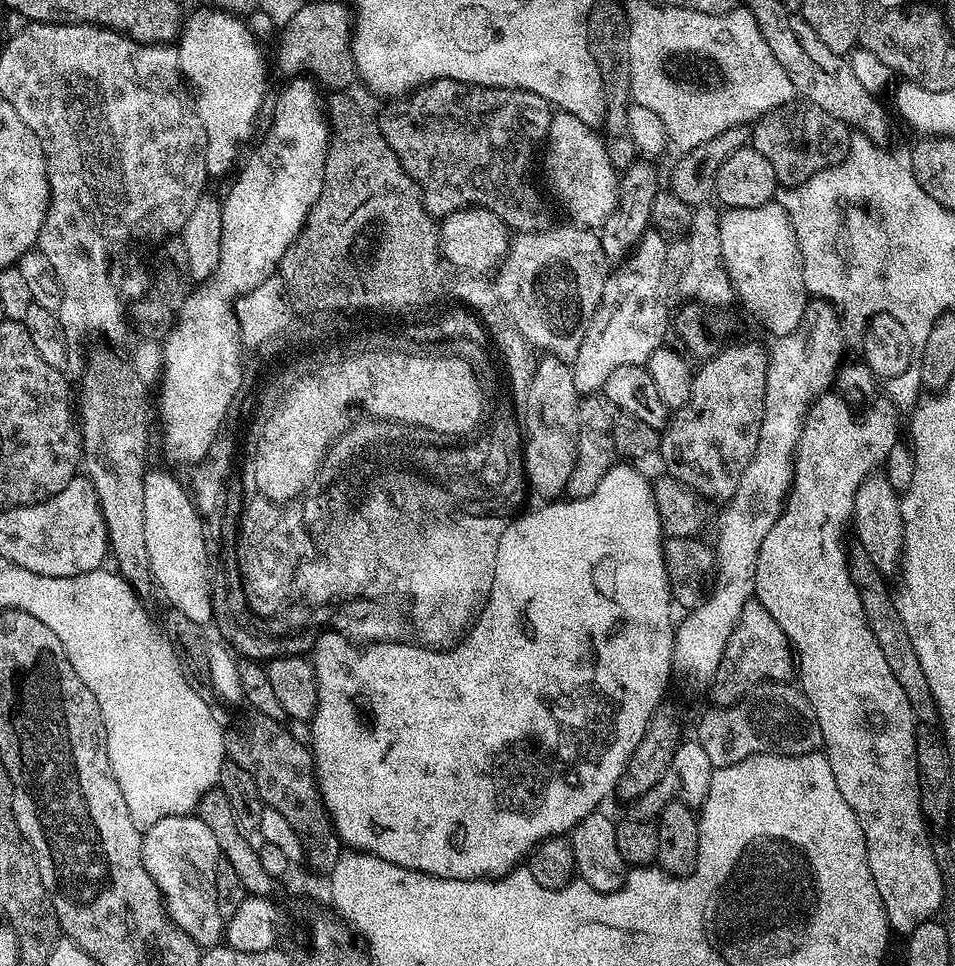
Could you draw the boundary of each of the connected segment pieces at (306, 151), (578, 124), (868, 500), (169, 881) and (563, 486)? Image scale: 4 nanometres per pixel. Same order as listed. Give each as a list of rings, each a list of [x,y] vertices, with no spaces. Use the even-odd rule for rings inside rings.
[[[296,78],[277,102],[276,117],[268,128],[268,137],[240,172],[240,181],[222,200],[222,238],[216,269],[201,288],[193,287],[178,314],[178,325],[167,344],[167,383],[164,386],[164,406],[158,412],[164,431],[164,448],[172,460],[195,466],[206,455],[222,426],[220,417],[239,381],[239,369],[246,363],[239,357],[240,323],[236,320],[235,303],[241,296],[254,291],[273,279],[279,262],[300,231],[316,199],[318,177],[324,168],[324,157],[330,143],[330,128],[324,125],[316,109],[316,96],[304,78]]]
[[[553,111],[548,127],[546,152],[548,148],[553,178],[573,180],[573,184],[568,188],[568,200],[572,203],[572,216],[580,226],[602,226],[616,209],[616,200],[620,197],[618,170],[610,162],[607,143],[596,135],[597,133],[589,130],[581,120],[574,118],[574,114]]]
[[[898,442],[891,448],[891,454],[886,461],[888,468],[888,480],[879,474],[873,474],[865,478],[856,491],[856,504],[852,508],[852,520],[856,524],[856,536],[860,539],[859,547],[874,562],[874,566],[885,574],[890,574],[902,554],[904,545],[904,523],[900,513],[901,497],[892,489],[892,484],[897,490],[903,490],[911,486],[914,478],[915,457],[911,449]]]
[[[195,815],[167,816],[157,824],[149,824],[143,829],[140,863],[147,870],[158,896],[164,899],[163,907],[169,921],[204,950],[217,947],[226,932],[226,916],[220,911],[216,893],[216,864],[221,859],[222,849],[218,846],[214,834]]]
[[[545,355],[544,361],[536,365],[536,374],[527,386],[526,395],[522,400],[522,432],[526,439],[523,441],[524,474],[527,487],[536,496],[541,496],[544,502],[552,502],[565,495],[570,474],[576,465],[576,447],[579,438],[578,393],[572,381],[571,367],[565,361]]]

